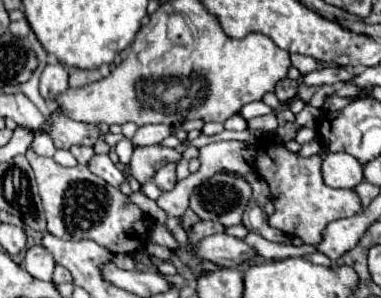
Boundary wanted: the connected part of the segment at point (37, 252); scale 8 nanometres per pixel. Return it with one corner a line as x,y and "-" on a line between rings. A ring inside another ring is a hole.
33,246
33,248
27,248
23,266
25,266
25,270
27,270
31,276
35,276
35,278
39,278
39,280
51,280
55,262
53,262
51,252
47,252
47,248
43,248
43,246

